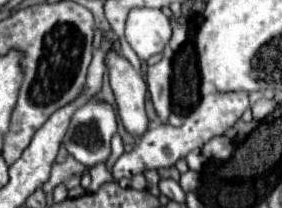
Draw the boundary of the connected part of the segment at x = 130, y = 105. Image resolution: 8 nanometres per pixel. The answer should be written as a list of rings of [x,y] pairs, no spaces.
[[[115,52],[107,54],[107,70],[121,124],[133,138],[141,138],[149,126],[149,118],[145,112],[147,84],[143,76],[135,72],[133,66]]]

